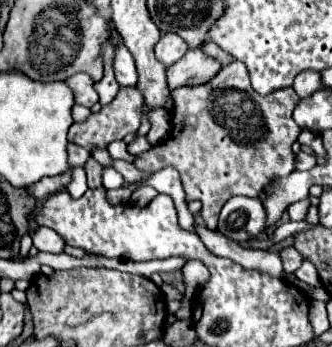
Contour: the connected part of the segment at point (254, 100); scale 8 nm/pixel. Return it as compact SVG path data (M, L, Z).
M233 62L223 66L221 72L207 84L199 86L183 86L173 92L175 108L173 108L173 136L163 144L153 146L145 154L139 154L135 166L153 174L165 166L175 166L181 174L183 188L189 200L199 200L203 204L201 216L205 226L215 230L219 210L231 196L259 196L263 186L273 176L285 176L293 172L295 154L291 152L291 144L297 140L301 128L293 120L293 108L297 106L297 94L293 88L275 90L269 96L261 96L251 88L249 74L245 72L243 62Z

